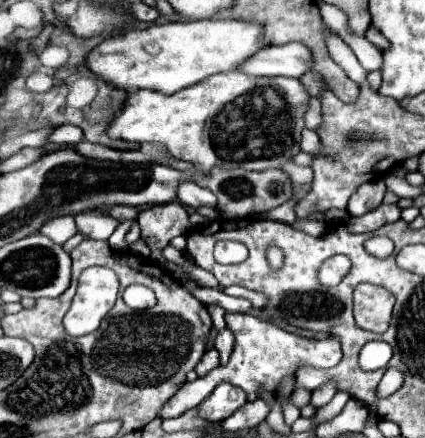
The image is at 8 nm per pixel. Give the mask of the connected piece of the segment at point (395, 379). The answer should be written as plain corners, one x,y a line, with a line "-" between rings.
388,368
386,374
382,376
380,384
378,384
378,390
376,390
378,398
386,398
386,396
394,394
394,392
402,386
402,380
404,380
404,378
402,378
402,374
398,374
396,368

